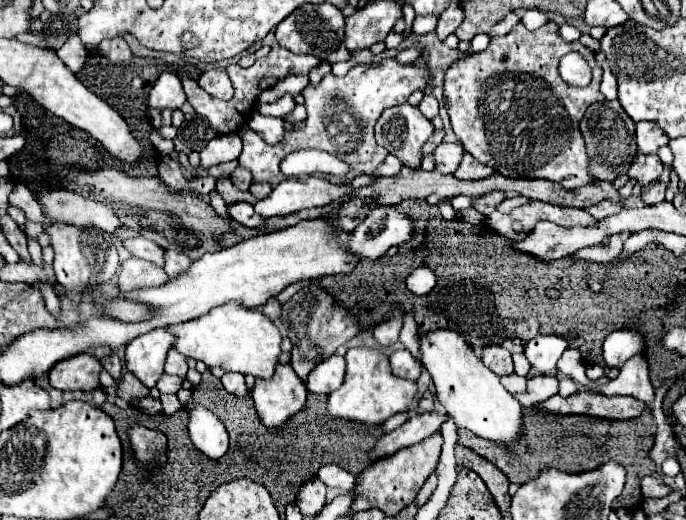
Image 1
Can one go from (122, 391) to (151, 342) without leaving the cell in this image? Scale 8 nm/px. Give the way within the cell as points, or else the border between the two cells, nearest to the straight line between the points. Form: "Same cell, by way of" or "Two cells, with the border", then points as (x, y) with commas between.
Two cells, with the border (129, 372), (131, 374), (134, 374), (145, 386), (147, 386), (147, 388), (150, 389)

